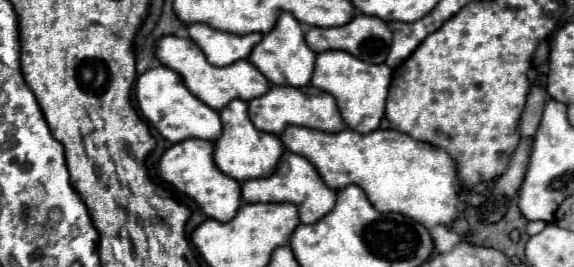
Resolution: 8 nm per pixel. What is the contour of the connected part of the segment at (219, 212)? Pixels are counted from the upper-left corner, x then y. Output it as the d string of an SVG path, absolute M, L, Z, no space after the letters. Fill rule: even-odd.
M189 138L183 140L175 146L171 146L159 160L159 176L173 184L179 192L191 196L201 210L219 222L229 222L237 210L243 204L241 198L241 184L237 180L233 180L231 176L223 174L213 160L213 142L209 140L199 140L199 138Z

